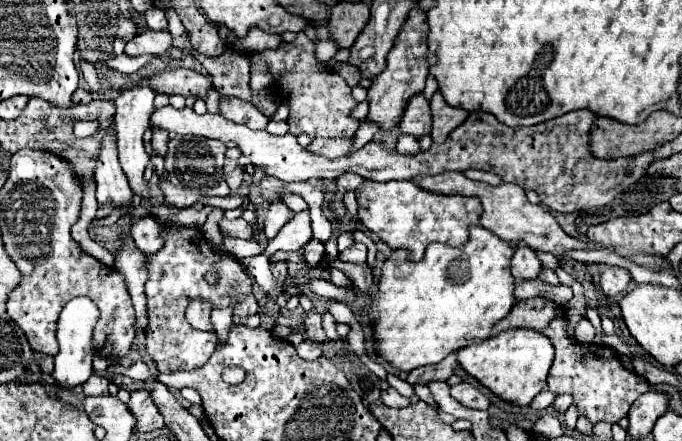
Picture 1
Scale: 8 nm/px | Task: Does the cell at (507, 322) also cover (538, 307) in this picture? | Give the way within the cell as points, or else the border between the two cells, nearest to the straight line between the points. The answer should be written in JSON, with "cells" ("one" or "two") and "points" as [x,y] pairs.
{"cells":"one","points":[[530,304]]}

